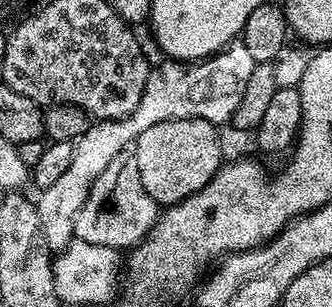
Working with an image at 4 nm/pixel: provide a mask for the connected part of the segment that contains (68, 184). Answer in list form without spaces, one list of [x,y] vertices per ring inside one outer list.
[[[240,40],[230,42],[213,54],[211,58],[202,58],[199,62],[175,62],[173,60],[162,60],[162,63],[155,65],[148,76],[148,82],[144,84],[144,96],[140,96],[140,104],[127,116],[120,120],[111,122],[95,121],[86,131],[84,136],[80,136],[74,143],[72,152],[72,161],[68,168],[53,184],[48,184],[37,195],[36,205],[38,215],[40,216],[40,228],[42,229],[42,240],[45,249],[50,252],[57,252],[66,247],[74,238],[74,225],[76,216],[80,208],[84,208],[84,200],[88,200],[88,192],[92,192],[92,184],[96,184],[96,179],[100,177],[100,172],[112,164],[112,159],[120,156],[130,147],[140,136],[140,132],[152,128],[152,124],[160,124],[164,120],[184,120],[185,118],[199,118],[208,120],[215,124],[229,123],[233,119],[236,108],[240,108],[240,100],[244,97],[244,90],[248,88],[248,80],[252,80],[252,72],[255,68],[255,62],[252,60],[248,48]]]

